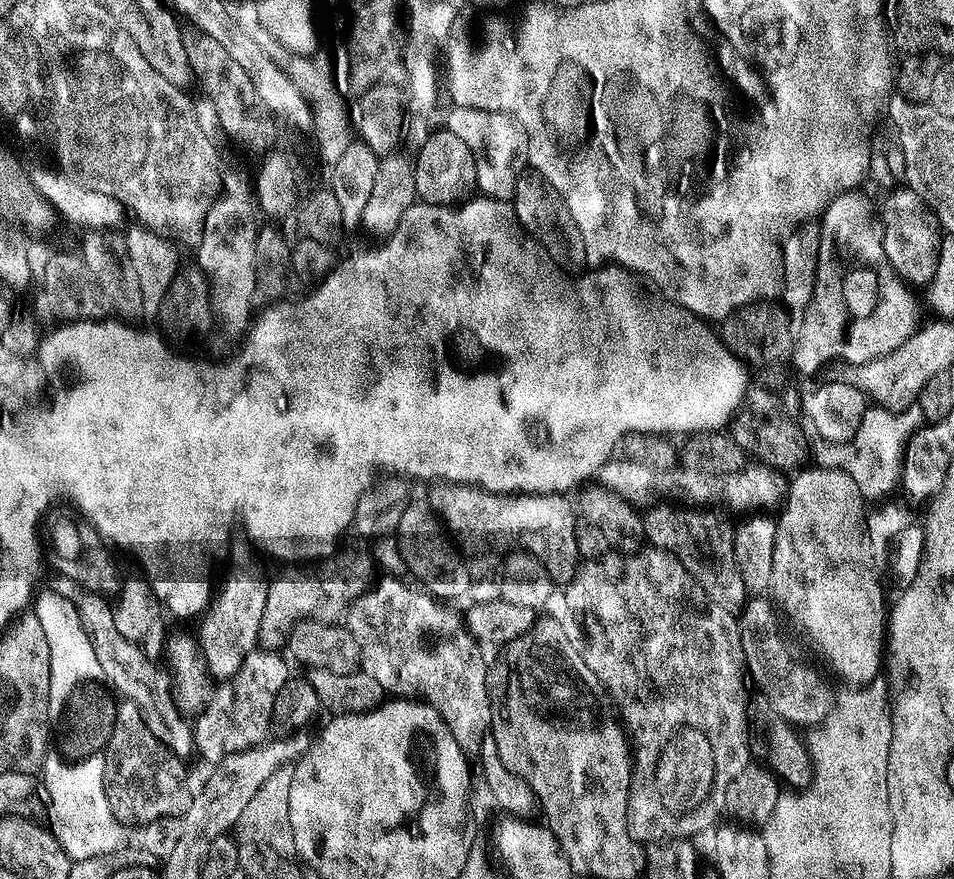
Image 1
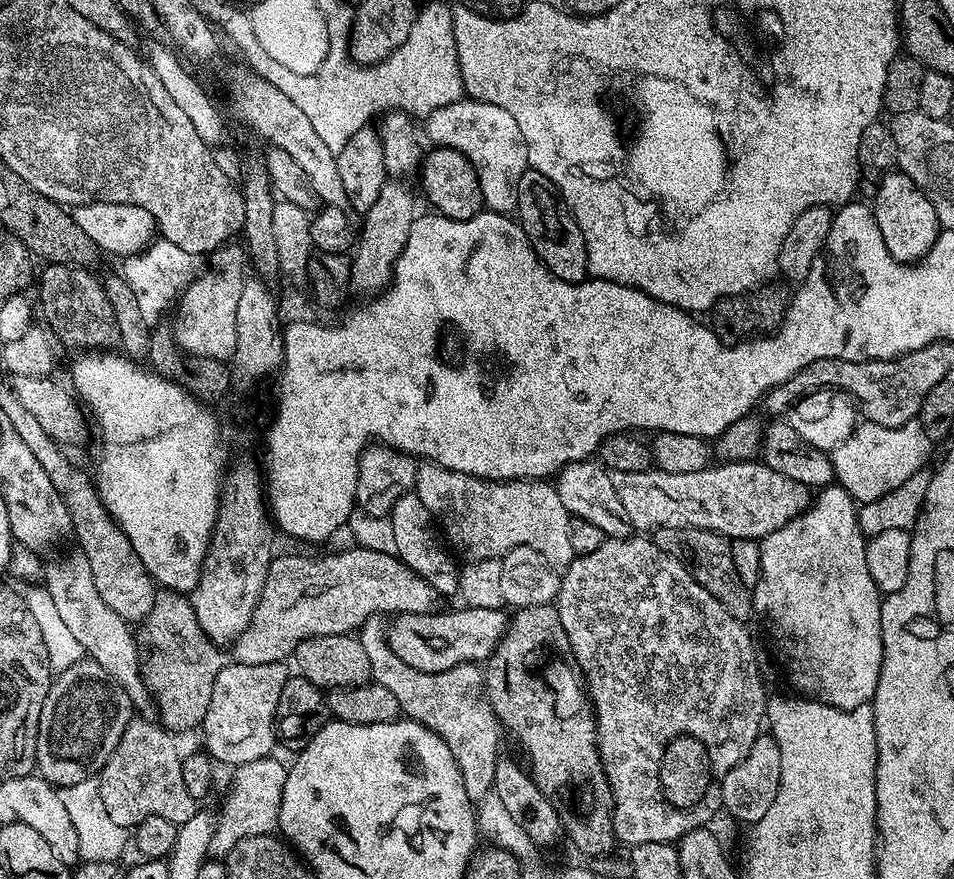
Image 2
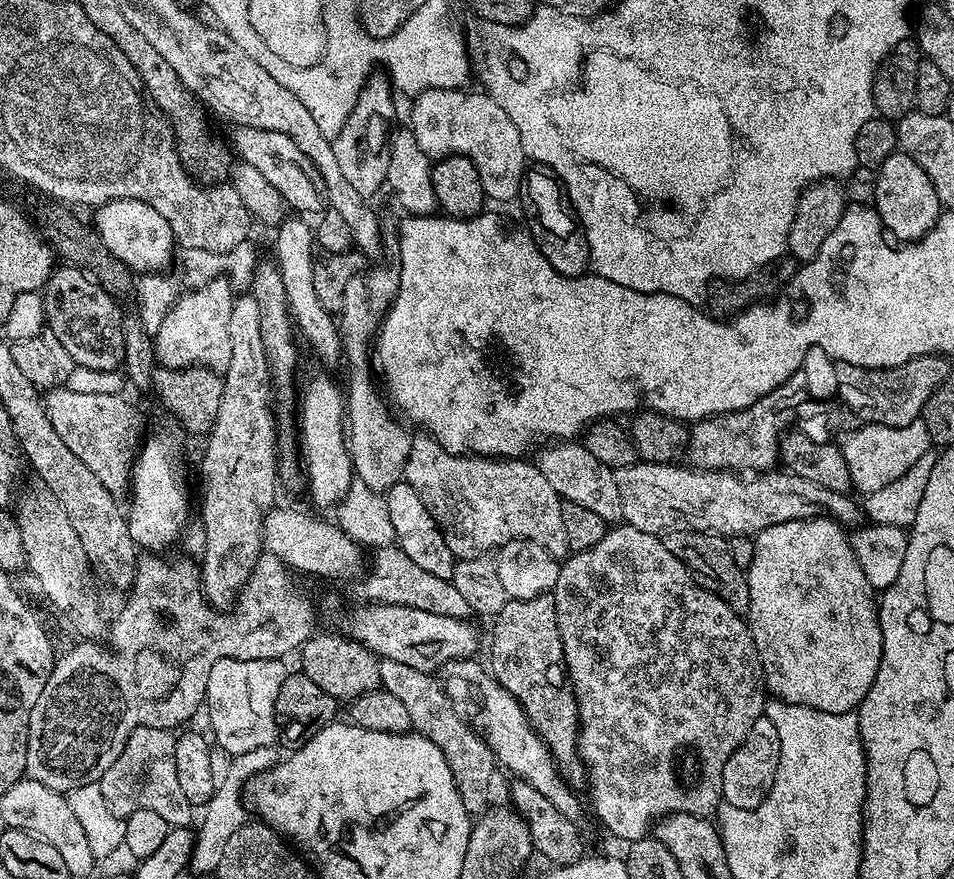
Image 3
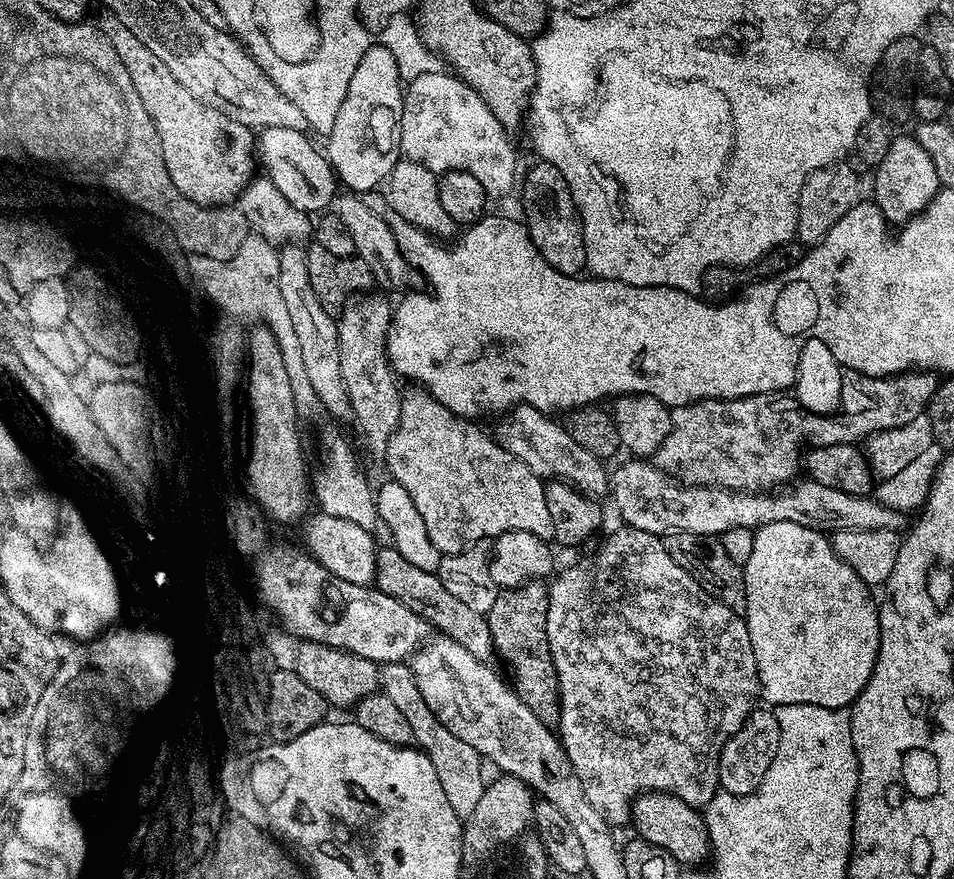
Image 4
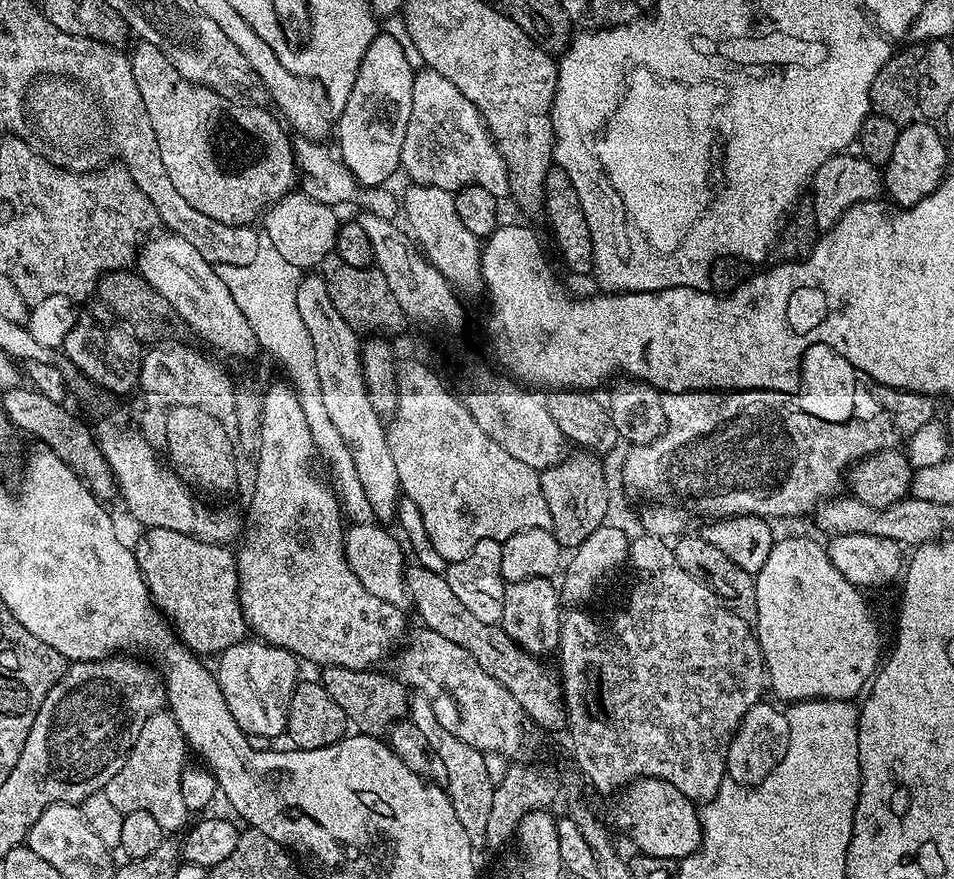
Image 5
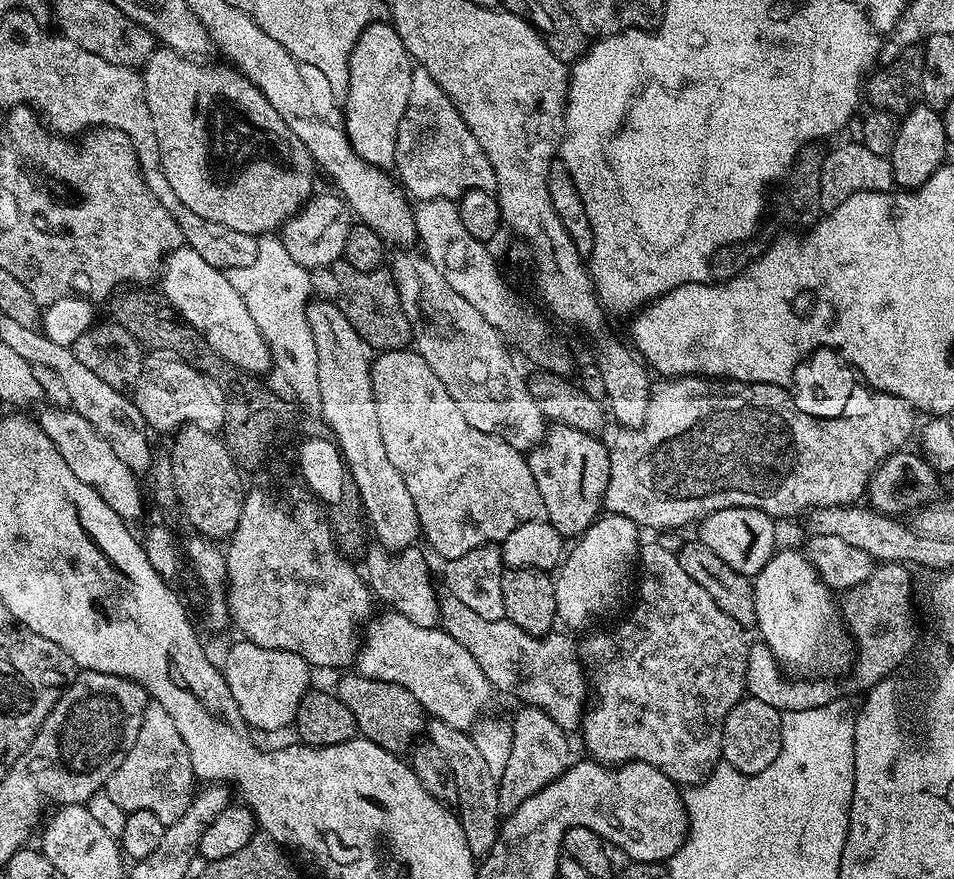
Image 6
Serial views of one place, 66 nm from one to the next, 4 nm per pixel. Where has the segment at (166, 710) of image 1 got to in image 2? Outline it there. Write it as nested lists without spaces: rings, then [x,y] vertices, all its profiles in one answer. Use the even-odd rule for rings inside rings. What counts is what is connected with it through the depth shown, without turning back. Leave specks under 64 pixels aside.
[[[80,550],[73,556],[64,556],[61,560],[50,563],[44,569],[44,580],[50,590],[50,598],[54,598],[56,609],[62,617],[64,625],[82,642],[85,653],[114,683],[124,689],[129,701],[140,708],[149,707],[150,693],[142,679],[142,652],[138,640],[132,637],[130,624],[123,620],[114,610],[108,608],[98,594],[90,564]]]

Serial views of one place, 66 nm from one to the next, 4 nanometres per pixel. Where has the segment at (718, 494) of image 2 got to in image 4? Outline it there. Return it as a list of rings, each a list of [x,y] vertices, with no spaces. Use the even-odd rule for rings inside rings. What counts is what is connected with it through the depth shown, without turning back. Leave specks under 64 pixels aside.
[[[640,458],[629,459],[629,464],[621,466],[617,472],[610,476],[610,496],[616,499],[616,508],[625,525],[638,530],[646,530],[650,534],[667,538],[685,532],[699,536],[719,537],[729,528],[757,529],[762,524],[770,522],[798,522],[798,526],[810,526],[814,530],[825,534],[835,534],[842,530],[890,530],[900,532],[903,529],[905,513],[884,505],[871,495],[855,496],[846,494],[846,490],[830,486],[822,486],[817,480],[811,478],[797,479],[791,486],[783,490],[771,492],[733,492],[731,488],[714,488],[711,486],[693,486],[677,482],[670,478],[669,473],[656,467],[655,463],[645,462]]]

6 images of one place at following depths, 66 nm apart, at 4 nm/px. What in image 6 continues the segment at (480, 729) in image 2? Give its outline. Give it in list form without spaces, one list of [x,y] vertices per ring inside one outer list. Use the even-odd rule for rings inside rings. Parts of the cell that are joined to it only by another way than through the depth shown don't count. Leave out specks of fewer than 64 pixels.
[[[429,719],[426,736],[434,746],[438,746],[438,750],[442,750],[450,771],[454,773],[454,782],[458,785],[458,798],[454,808],[460,818],[462,834],[466,834],[466,846],[470,846],[473,856],[483,858],[500,836],[502,813],[498,802],[498,777],[490,774],[486,758],[482,758],[478,746],[465,729],[443,724],[441,720]]]

